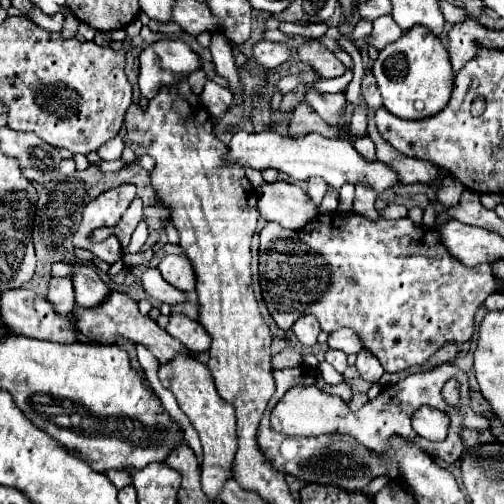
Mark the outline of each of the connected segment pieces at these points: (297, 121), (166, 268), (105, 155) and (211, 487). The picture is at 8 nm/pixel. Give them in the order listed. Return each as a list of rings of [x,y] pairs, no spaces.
[[[302,103],[292,111],[290,137],[302,137],[312,131],[318,131],[320,135],[326,135],[326,137],[338,137],[338,131],[334,127],[328,127],[328,123],[318,113],[314,113],[310,105]]]
[[[166,255],[160,265],[158,265],[162,277],[182,289],[182,291],[192,291],[196,287],[196,275],[192,271],[192,263],[188,263],[188,259],[184,259],[184,255]]]
[[[116,135],[114,139],[110,139],[108,143],[104,143],[100,149],[98,149],[98,155],[104,159],[104,161],[114,161],[122,155],[122,149],[124,149],[124,139],[120,135]]]
[[[176,355],[172,363],[160,365],[158,377],[166,389],[170,389],[180,405],[180,409],[188,415],[192,425],[196,427],[202,449],[204,449],[204,463],[200,467],[200,481],[202,481],[202,491],[210,497],[220,501],[220,487],[228,479],[232,479],[232,467],[234,467],[234,455],[238,447],[238,433],[236,433],[236,413],[230,403],[226,403],[214,387],[212,375],[206,365],[196,361],[194,357],[188,355]]]

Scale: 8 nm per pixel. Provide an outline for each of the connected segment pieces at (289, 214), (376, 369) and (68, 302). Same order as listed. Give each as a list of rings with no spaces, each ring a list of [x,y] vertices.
[[[264,183],[258,191],[258,211],[264,219],[276,221],[286,229],[298,231],[318,213],[310,195],[292,183]]]
[[[364,349],[358,353],[356,369],[358,369],[360,377],[366,379],[366,381],[370,381],[370,383],[378,383],[378,379],[384,373],[384,369],[380,367],[380,361],[374,355],[370,355],[368,351],[364,351]]]
[[[52,277],[48,289],[48,301],[56,307],[58,313],[70,313],[76,305],[74,301],[74,287],[70,277]]]

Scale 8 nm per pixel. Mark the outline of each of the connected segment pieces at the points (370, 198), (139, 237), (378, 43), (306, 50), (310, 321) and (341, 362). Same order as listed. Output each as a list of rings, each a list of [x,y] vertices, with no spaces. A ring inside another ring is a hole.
[[[358,183],[355,186],[354,213],[362,213],[364,217],[370,217],[370,219],[380,217],[378,211],[374,209],[374,201],[376,201],[376,191],[372,187],[368,187],[364,183]]]
[[[140,221],[140,225],[136,227],[136,231],[132,233],[132,239],[130,239],[130,245],[124,249],[126,255],[134,255],[134,253],[140,253],[140,249],[144,247],[146,243],[146,237],[148,237],[148,229],[146,225]]]
[[[382,15],[380,19],[374,21],[374,29],[370,33],[370,45],[378,51],[382,51],[388,43],[394,43],[396,39],[400,39],[404,31],[400,27],[396,27],[396,21],[392,19],[392,15]]]
[[[312,41],[312,43],[304,43],[300,49],[298,49],[298,57],[312,65],[322,77],[340,77],[344,75],[346,67],[342,65],[342,61],[338,61],[338,57],[334,53],[330,53],[322,43],[318,41]]]
[[[304,315],[292,325],[292,331],[300,339],[302,345],[312,347],[312,345],[316,345],[316,337],[320,333],[320,325],[318,325],[318,319],[314,315]]]
[[[328,349],[326,351],[326,361],[338,371],[338,373],[342,373],[344,369],[346,369],[346,353],[342,353],[342,351],[334,351],[334,349]]]

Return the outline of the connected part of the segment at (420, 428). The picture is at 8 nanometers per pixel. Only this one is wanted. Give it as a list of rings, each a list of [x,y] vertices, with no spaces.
[[[420,407],[412,415],[414,431],[428,441],[444,441],[448,433],[448,423],[448,415],[430,407]]]

